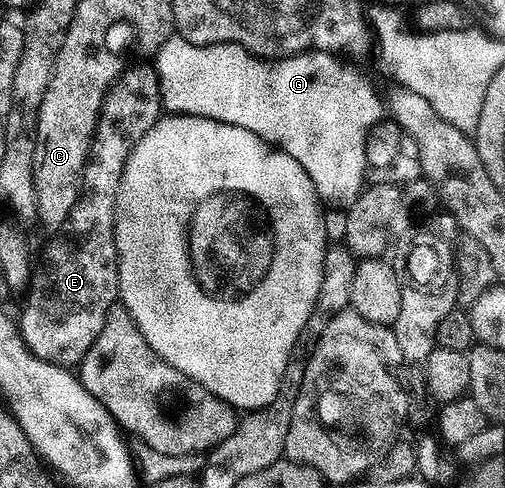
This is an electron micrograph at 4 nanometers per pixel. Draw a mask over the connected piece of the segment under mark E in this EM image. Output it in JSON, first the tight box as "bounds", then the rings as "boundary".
{"bounds":[19,65,162,367],"boundary":[[[152,65],[126,69],[117,83],[109,89],[105,103],[101,105],[101,115],[97,121],[97,131],[93,137],[91,160],[85,163],[81,177],[81,195],[71,208],[71,216],[52,235],[41,254],[41,263],[36,263],[24,295],[25,307],[19,317],[19,331],[25,348],[32,354],[45,360],[47,364],[76,367],[95,344],[95,336],[103,332],[103,320],[107,312],[119,302],[119,272],[117,271],[117,241],[115,224],[117,223],[117,196],[121,192],[121,177],[127,160],[139,140],[151,132],[158,118],[162,117],[161,93],[157,88],[157,72]]]}

